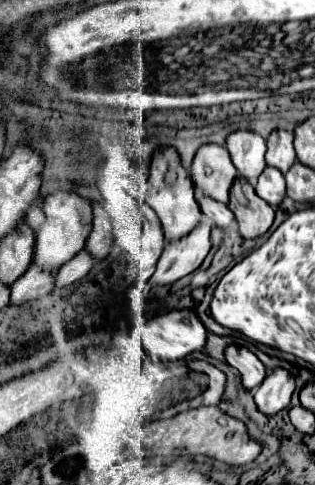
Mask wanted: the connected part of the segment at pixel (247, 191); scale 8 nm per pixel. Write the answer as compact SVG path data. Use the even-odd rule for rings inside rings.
M238 177L238 183L242 185L242 191L248 197L250 205L242 207L234 197L230 197L228 207L236 215L242 237L256 239L260 235L264 235L270 229L270 225L274 223L274 209L254 193L254 187L246 179L242 181L242 177Z

